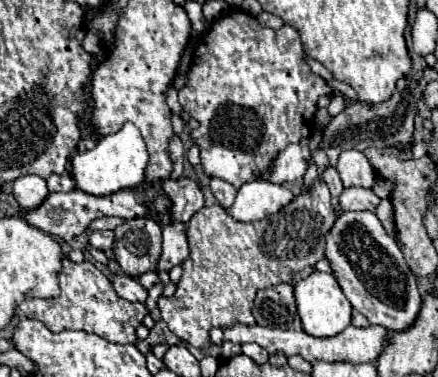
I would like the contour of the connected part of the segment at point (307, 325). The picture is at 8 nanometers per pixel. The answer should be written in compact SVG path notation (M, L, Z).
M314 272L308 278L296 282L294 296L296 296L296 306L298 306L298 314L300 314L304 332L326 338L326 336L336 336L346 326L350 326L350 316L352 316L350 302L346 300L340 284L334 280L332 274Z

